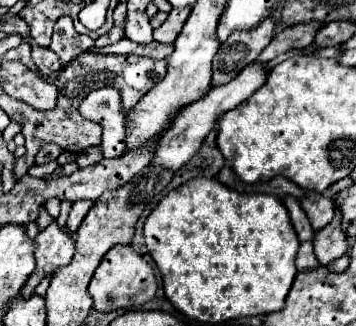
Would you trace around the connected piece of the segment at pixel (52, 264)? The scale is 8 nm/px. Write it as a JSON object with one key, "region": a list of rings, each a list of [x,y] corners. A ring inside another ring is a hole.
{"region":[[[52,222],[44,232],[40,232],[36,238],[36,268],[28,282],[24,284],[24,290],[20,292],[24,298],[30,298],[34,294],[34,288],[40,284],[42,278],[52,276],[58,268],[70,264],[74,254],[74,238],[66,230],[60,230],[56,222]]]}

